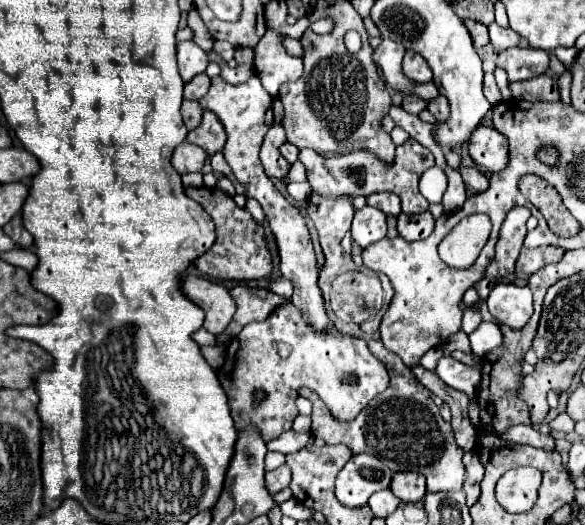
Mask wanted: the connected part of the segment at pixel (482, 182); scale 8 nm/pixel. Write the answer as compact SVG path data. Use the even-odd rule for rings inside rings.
M461 167L461 175L467 187L467 197L483 193L489 187L489 177L475 167Z

